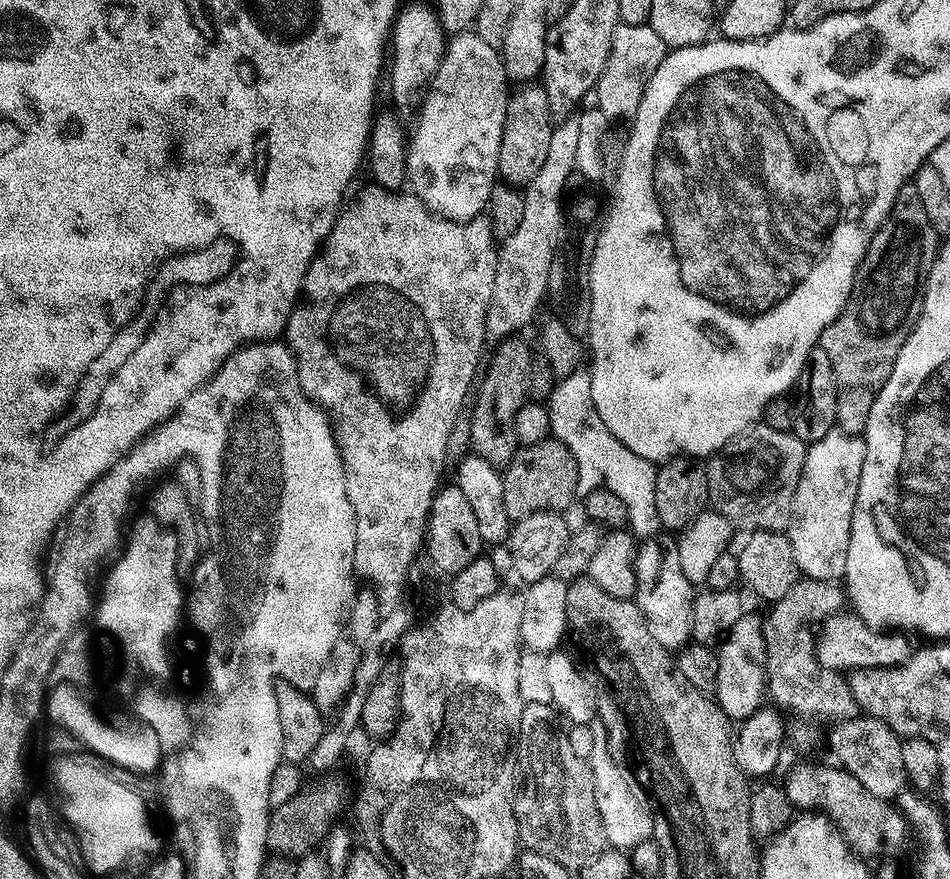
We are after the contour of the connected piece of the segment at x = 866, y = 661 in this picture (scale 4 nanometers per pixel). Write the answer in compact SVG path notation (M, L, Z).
M837 614L823 623L824 633L818 636L816 655L827 668L855 670L858 668L893 668L912 659L914 647L900 630L871 628L855 614Z

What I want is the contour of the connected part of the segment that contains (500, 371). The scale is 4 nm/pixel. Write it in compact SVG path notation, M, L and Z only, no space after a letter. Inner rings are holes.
M513 334L503 337L497 343L500 345L496 348L496 357L493 358L488 373L487 368L483 373L471 405L472 425L468 428L468 436L472 439L471 451L497 466L506 466L516 456L516 419L522 406L530 400L528 391L532 388L532 350L522 337L523 335Z

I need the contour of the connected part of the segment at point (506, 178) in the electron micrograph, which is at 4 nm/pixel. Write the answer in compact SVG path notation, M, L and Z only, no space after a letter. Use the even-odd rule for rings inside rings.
M528 82L511 93L506 106L506 122L502 126L502 142L498 154L498 173L501 181L513 186L526 186L542 170L550 147L550 134L554 127L550 98L546 98L543 83Z

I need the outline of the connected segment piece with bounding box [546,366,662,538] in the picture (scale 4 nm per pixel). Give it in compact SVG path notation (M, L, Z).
M587 367L577 368L559 381L560 385L553 390L552 397L546 400L552 436L566 445L570 454L574 454L581 481L588 483L589 480L593 489L604 489L622 498L628 507L627 527L633 537L659 537L662 529L656 505L657 469L646 458L638 458L638 454L634 454L625 444L618 442L614 434L610 434L606 422L602 422L594 406L594 398L590 394L591 377Z

